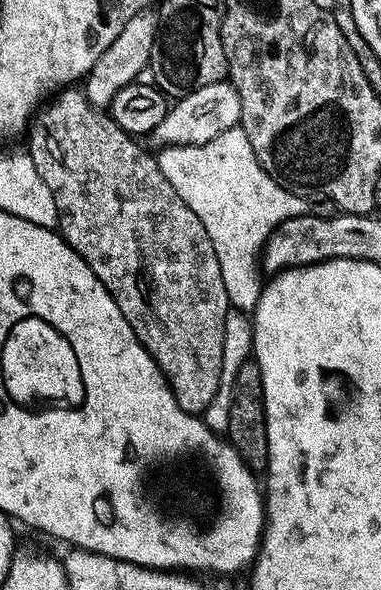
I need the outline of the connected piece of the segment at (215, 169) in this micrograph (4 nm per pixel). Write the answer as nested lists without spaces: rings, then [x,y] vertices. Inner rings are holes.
[[[241,128],[225,131],[199,146],[167,146],[159,151],[156,157],[168,184],[200,216],[200,224],[204,224],[212,248],[216,248],[231,307],[252,308],[260,300],[264,285],[263,279],[258,279],[256,255],[281,222],[307,213],[305,197],[277,182],[258,163]]]

